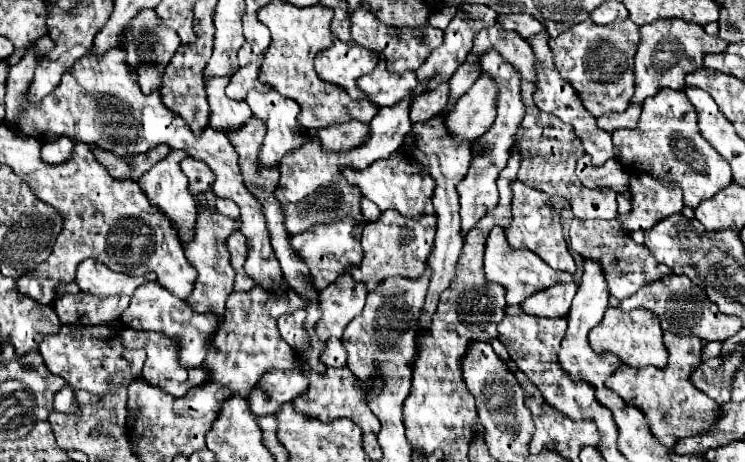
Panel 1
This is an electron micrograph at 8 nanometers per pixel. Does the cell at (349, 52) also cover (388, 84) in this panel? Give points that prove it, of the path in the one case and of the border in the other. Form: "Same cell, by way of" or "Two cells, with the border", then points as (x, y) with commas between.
Two cells, with the border (369, 100), (368, 95), (358, 87), (357, 80), (367, 74), (371, 74), (377, 68), (380, 64), (379, 54)

